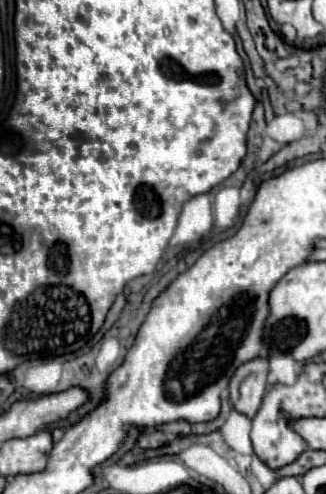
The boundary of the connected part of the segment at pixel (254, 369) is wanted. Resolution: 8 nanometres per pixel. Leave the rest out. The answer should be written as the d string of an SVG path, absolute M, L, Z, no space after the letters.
M259 356L237 368L235 376L229 382L231 402L235 410L247 414L249 418L255 416L267 390L267 374L269 374L267 356Z

